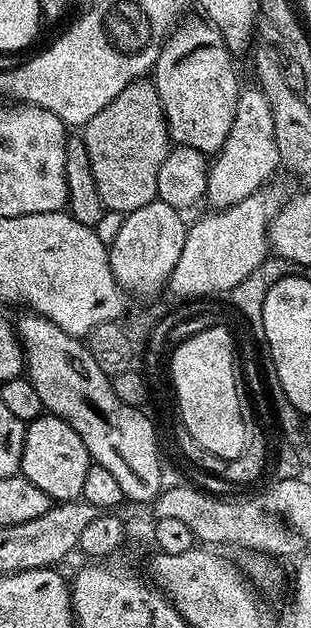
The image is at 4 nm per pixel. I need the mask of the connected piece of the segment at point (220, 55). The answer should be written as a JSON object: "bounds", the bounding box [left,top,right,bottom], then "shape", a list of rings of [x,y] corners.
{"bounds":[153,19,241,154],"shape":[[[198,19],[180,23],[168,36],[153,69],[153,83],[160,94],[172,141],[184,148],[215,154],[233,126],[241,83],[235,77],[232,49],[219,29],[206,19]]]}

